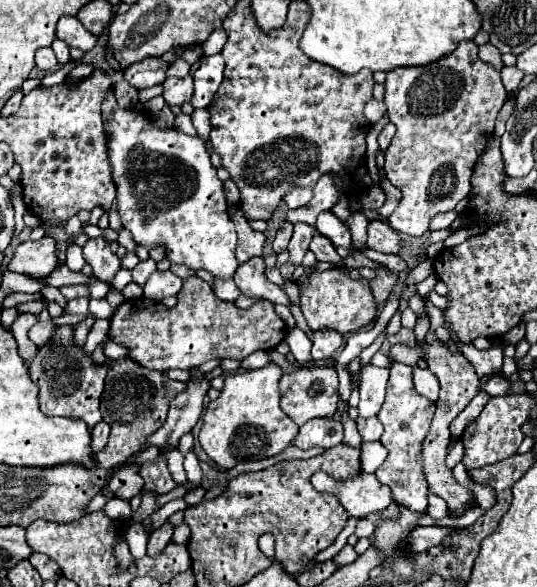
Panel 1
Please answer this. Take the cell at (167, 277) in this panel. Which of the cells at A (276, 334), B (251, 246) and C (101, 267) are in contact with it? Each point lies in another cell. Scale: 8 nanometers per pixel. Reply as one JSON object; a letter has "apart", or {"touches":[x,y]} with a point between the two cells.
{"A":{"touches":[152,299]},"B":"apart","C":"apart"}

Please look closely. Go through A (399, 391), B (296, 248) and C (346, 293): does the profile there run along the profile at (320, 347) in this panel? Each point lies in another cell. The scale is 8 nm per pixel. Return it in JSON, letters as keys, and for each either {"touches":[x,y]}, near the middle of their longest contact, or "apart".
{"A":"apart","B":"apart","C":{"touches":[330,330]}}

